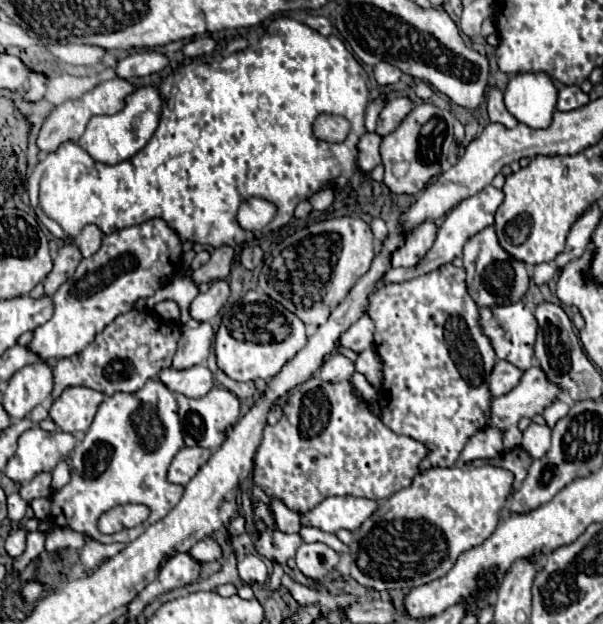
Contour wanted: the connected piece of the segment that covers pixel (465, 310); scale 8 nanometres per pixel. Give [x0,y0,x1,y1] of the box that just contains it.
[368,264,496,472]

